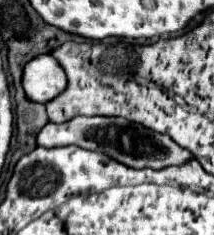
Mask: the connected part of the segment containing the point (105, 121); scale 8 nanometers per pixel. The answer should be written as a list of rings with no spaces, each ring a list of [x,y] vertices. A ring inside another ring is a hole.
[[[75,116],[73,120],[53,124],[47,122],[37,132],[37,146],[57,148],[57,146],[79,146],[85,150],[95,150],[111,156],[117,162],[123,162],[131,168],[165,168],[173,164],[183,164],[191,160],[191,152],[177,146],[167,134],[153,132],[141,124],[133,124],[119,116]]]

